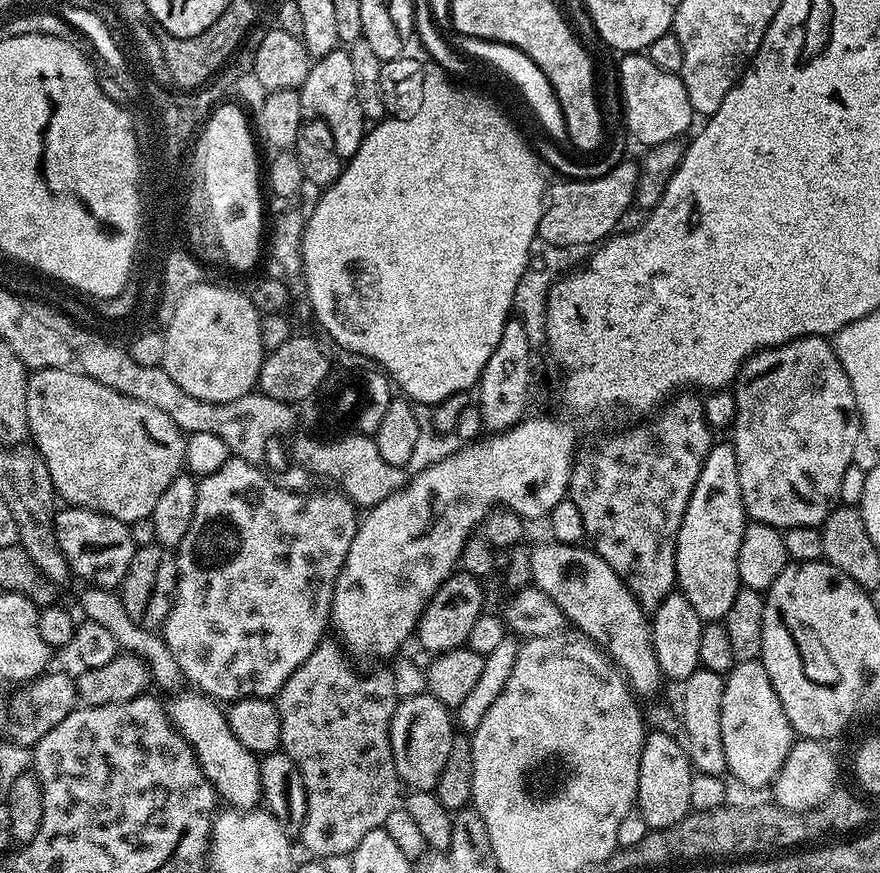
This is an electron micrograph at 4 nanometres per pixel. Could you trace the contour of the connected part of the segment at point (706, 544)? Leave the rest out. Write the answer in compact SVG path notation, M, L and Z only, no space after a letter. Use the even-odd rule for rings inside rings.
M731 442L713 443L690 494L676 543L676 583L705 622L723 621L741 590L738 546L742 546L745 523L736 447Z

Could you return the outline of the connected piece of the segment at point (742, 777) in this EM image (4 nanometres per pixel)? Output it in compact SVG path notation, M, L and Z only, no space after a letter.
M741 660L727 673L722 694L722 747L726 749L728 772L748 788L767 789L776 779L786 754L790 754L794 733L774 694L774 686L759 660Z

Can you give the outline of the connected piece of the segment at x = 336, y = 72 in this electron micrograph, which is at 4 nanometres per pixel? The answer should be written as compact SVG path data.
M337 50L315 61L306 74L306 82L302 82L298 91L305 117L321 120L330 128L330 134L334 136L334 147L341 158L346 162L358 154L358 146L362 146L364 141L366 121L358 106L358 86L354 86L354 69L347 51Z

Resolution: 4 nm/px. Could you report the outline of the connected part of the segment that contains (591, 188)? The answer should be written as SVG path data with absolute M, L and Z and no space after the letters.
M621 159L605 176L593 180L557 179L557 184L547 189L542 218L538 222L537 237L556 248L584 248L587 244L599 245L617 231L616 223L624 211L633 207L640 165L634 159Z

